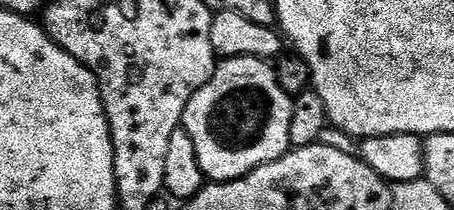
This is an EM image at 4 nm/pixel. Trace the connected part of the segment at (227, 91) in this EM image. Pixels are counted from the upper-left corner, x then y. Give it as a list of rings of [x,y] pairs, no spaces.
[[[227,57],[219,60],[214,66],[212,79],[204,83],[192,95],[188,107],[182,113],[181,128],[192,135],[196,147],[196,159],[200,159],[203,178],[211,182],[235,181],[248,175],[264,163],[272,163],[290,152],[292,146],[288,139],[288,126],[292,123],[294,98],[290,97],[276,83],[273,68],[260,57]]]

